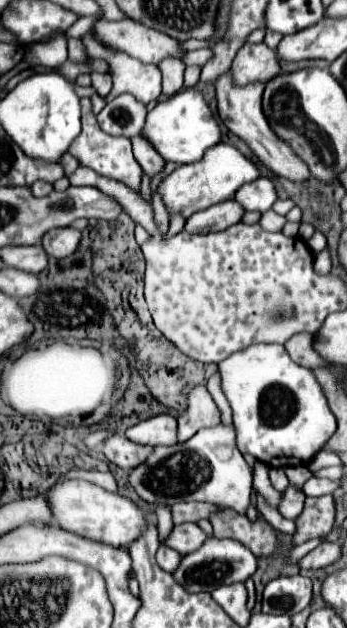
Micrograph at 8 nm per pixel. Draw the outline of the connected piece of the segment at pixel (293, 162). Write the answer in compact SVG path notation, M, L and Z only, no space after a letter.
M228 70L226 74L222 74L220 78L216 78L214 82L216 86L216 100L218 100L218 114L222 118L222 122L228 126L230 132L234 132L236 136L240 136L252 150L254 154L272 168L272 172L276 172L278 176L296 182L296 184L306 184L310 182L312 174L308 164L294 154L294 150L290 148L288 142L284 142L268 124L264 112L262 112L262 92L264 92L264 84L262 82L252 82L246 86L238 86L234 84L234 76Z

